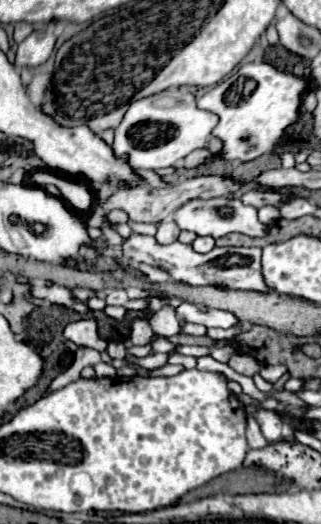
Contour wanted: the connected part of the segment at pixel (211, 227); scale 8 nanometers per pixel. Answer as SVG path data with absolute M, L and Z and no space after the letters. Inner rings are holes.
M228 196L210 198L210 200L200 200L200 198L190 200L172 214L172 220L178 224L180 230L192 230L198 236L212 236L212 238L222 238L230 232L240 232L240 234L248 234L248 236L264 236L268 230L264 224L258 222L256 208L244 206L242 200L228 198Z

